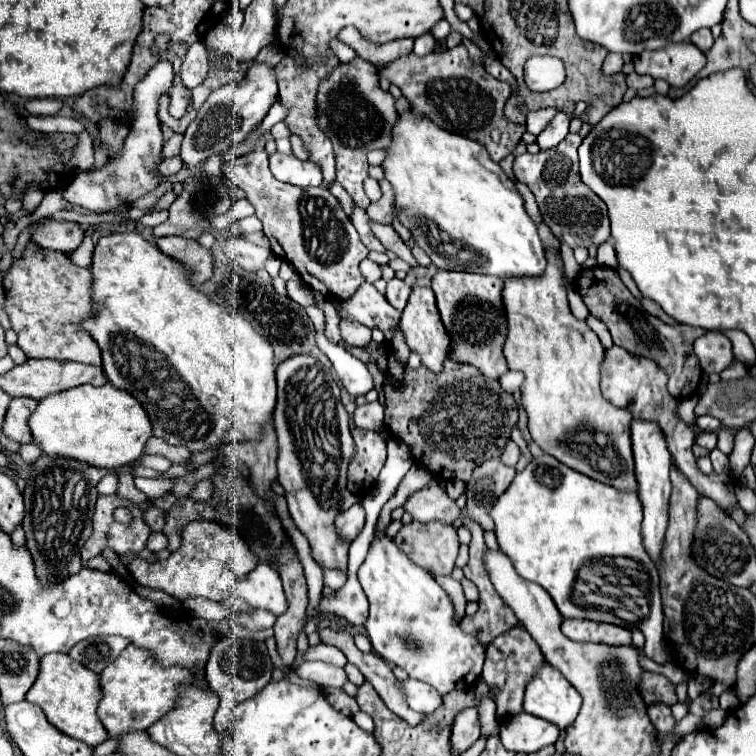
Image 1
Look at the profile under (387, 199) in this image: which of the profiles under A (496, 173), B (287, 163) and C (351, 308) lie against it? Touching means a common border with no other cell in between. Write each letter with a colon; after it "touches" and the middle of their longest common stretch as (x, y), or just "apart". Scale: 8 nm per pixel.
A: touches (392, 190)
B: apart
C: apart

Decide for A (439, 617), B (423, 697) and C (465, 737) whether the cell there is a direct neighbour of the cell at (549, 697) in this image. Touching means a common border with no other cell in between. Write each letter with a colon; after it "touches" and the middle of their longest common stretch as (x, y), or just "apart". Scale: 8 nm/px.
A: apart
B: apart
C: apart

